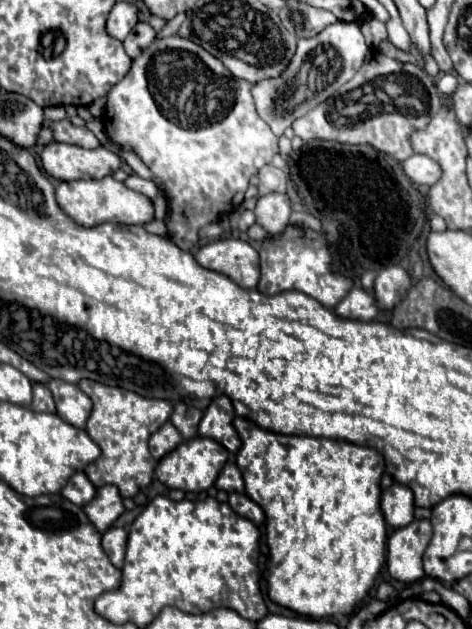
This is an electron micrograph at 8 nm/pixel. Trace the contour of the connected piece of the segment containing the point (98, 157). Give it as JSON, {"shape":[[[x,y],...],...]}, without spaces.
{"shape":[[[50,142],[40,154],[44,170],[56,180],[80,180],[80,178],[104,178],[120,168],[120,158],[98,146],[86,150],[72,144]]]}

